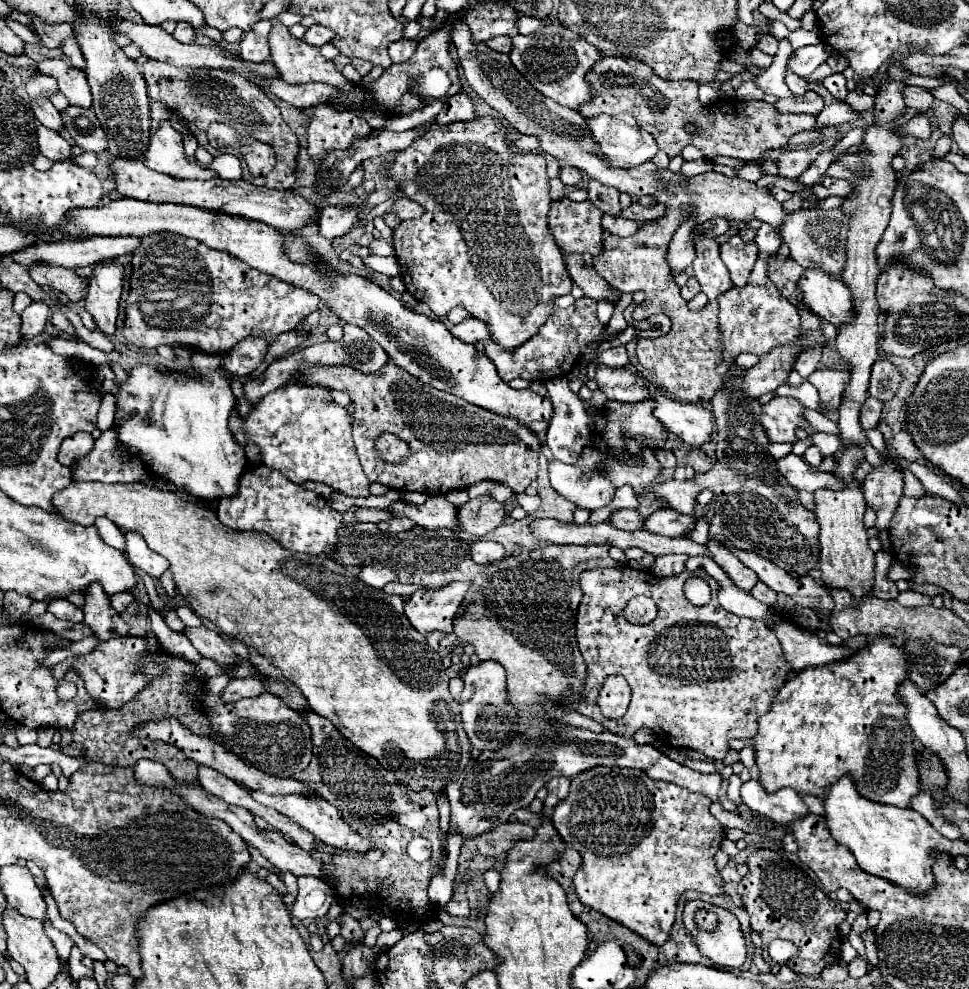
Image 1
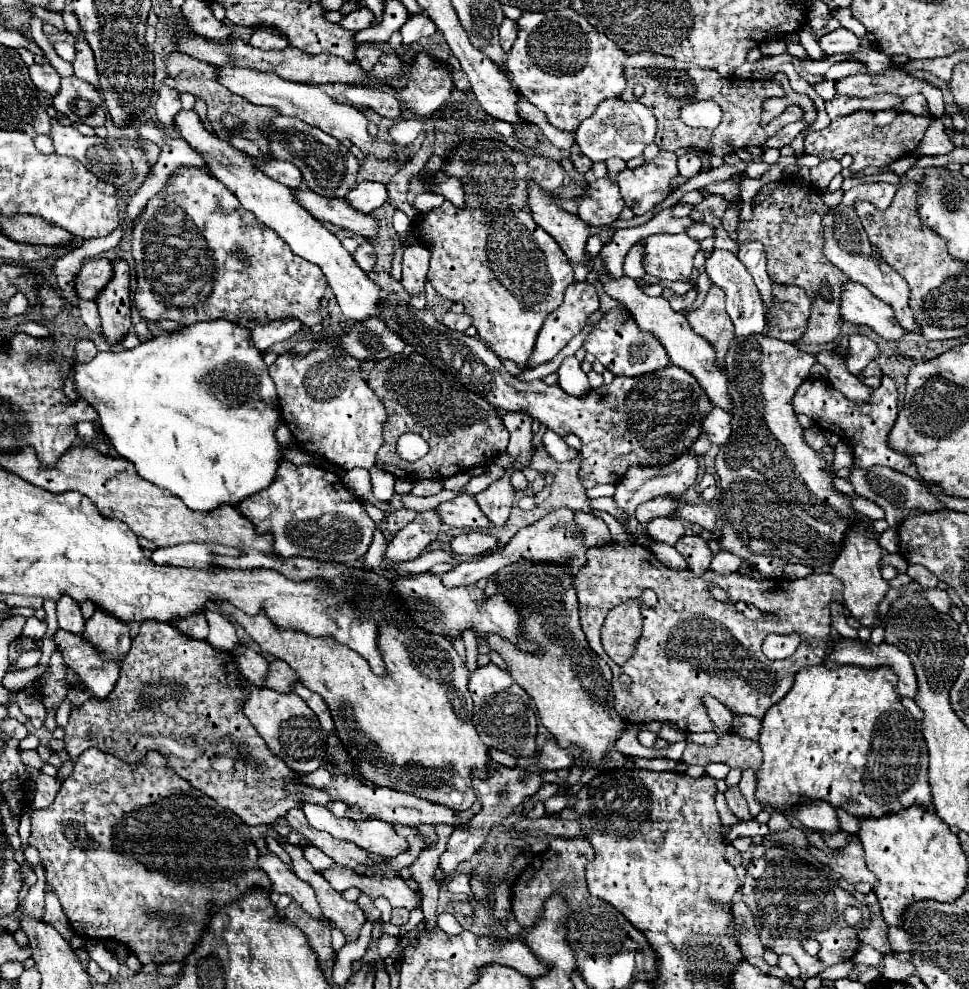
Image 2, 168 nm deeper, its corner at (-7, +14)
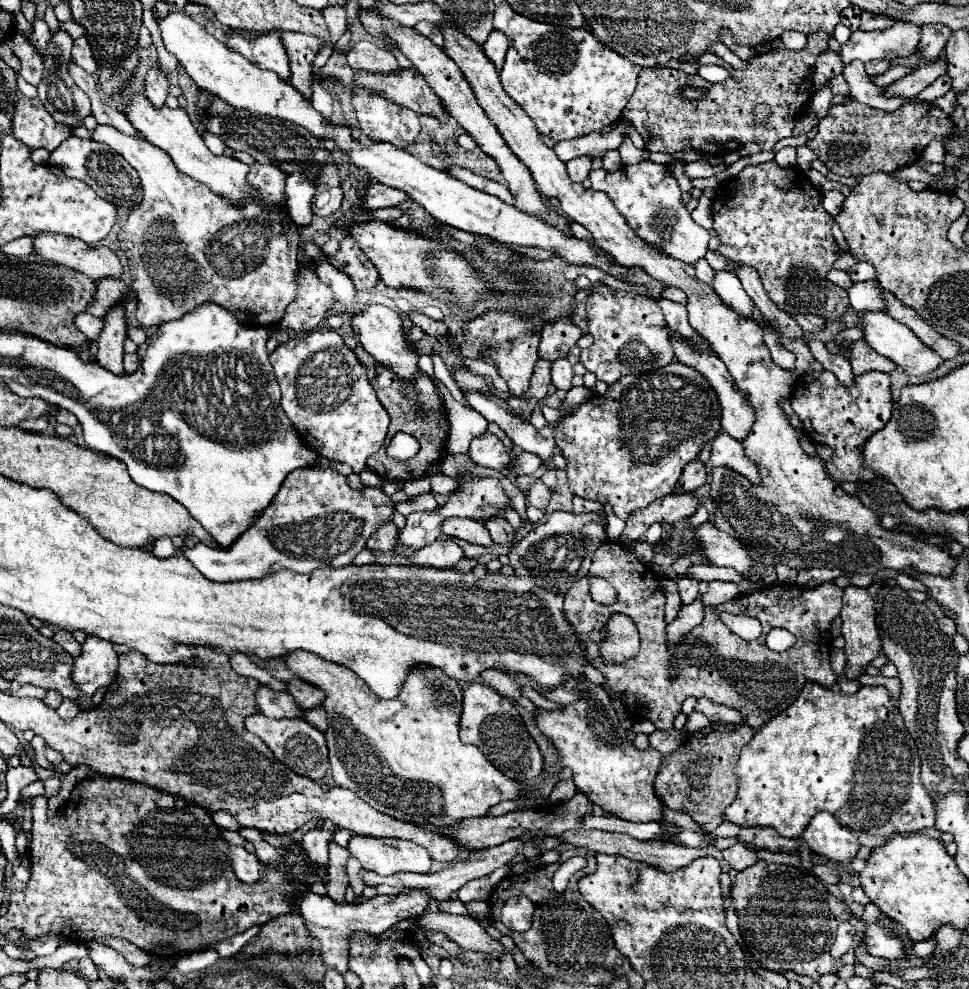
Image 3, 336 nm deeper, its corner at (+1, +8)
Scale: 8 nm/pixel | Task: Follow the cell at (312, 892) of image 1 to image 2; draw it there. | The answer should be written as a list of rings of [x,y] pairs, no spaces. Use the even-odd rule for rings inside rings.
[[[311,844],[309,846],[305,846],[303,848],[303,852],[305,852],[305,858],[313,864],[313,868],[315,870],[325,870],[327,866],[331,866],[333,864],[333,860],[329,858],[329,856],[325,856],[323,852],[319,852],[317,848],[313,848]]]

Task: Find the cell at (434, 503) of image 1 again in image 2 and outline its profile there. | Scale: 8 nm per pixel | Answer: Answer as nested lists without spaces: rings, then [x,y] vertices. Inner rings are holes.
[[[467,492],[455,496],[449,502],[439,504],[435,512],[441,514],[441,520],[453,528],[487,528],[491,524],[477,506],[475,496]]]

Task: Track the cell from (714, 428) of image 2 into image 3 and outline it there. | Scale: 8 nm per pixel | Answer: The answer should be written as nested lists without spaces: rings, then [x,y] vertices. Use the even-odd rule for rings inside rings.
[[[719,432],[713,440],[713,450],[711,450],[711,464],[713,466],[727,466],[741,476],[745,476],[751,484],[761,484],[759,476],[759,466],[755,466],[743,452],[741,442],[733,440],[727,432]]]

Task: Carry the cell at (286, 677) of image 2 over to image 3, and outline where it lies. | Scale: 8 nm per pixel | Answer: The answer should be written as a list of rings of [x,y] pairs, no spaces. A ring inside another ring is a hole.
[[[295,678],[293,682],[289,682],[289,690],[287,690],[287,692],[289,692],[289,694],[295,698],[295,702],[297,702],[299,706],[303,706],[305,710],[307,710],[307,708],[319,708],[319,706],[323,704],[323,700],[325,700],[325,694],[319,692],[317,686],[307,684],[307,682],[303,682],[301,678]]]

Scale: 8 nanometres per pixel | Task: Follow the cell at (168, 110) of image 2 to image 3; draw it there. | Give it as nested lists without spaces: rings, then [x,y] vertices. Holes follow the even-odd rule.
[[[159,66],[149,68],[147,78],[145,78],[145,94],[153,106],[159,108],[165,104],[165,98],[169,94],[169,80],[167,80],[167,74]]]

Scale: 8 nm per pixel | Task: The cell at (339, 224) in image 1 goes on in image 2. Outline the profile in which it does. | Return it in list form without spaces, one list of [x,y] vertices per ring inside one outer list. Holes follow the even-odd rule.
[[[361,182],[347,192],[345,200],[351,208],[355,208],[363,214],[369,214],[371,210],[375,210],[387,202],[387,190],[379,182]]]

